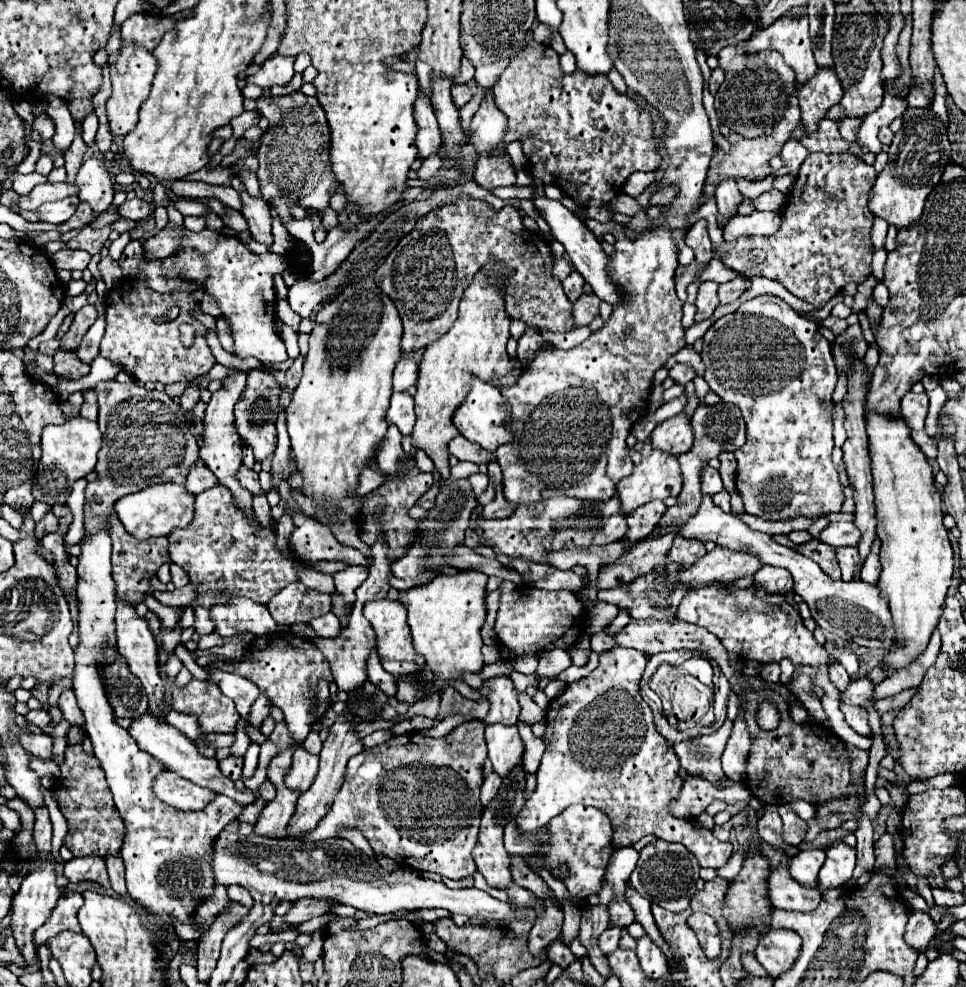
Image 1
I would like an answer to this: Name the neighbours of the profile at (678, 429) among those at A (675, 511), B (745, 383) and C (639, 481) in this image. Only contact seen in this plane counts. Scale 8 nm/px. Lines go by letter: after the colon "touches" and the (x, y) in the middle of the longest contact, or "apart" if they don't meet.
A: touches (692, 440)
B: apart
C: touches (664, 452)

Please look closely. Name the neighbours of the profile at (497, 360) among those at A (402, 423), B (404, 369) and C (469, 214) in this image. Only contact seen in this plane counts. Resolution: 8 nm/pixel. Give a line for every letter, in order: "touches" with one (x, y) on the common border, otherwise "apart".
A: touches (415, 414)
B: touches (417, 375)
C: touches (462, 296)

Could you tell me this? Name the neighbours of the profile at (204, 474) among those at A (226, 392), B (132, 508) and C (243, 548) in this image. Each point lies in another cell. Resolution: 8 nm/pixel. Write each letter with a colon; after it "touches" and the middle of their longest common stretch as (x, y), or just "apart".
A: touches (212, 473)
B: touches (188, 490)
C: touches (207, 489)

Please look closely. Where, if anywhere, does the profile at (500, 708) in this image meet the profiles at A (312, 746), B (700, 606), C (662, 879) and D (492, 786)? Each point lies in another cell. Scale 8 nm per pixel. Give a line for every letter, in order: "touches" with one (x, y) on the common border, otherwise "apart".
A: apart
B: apart
C: apart
D: apart

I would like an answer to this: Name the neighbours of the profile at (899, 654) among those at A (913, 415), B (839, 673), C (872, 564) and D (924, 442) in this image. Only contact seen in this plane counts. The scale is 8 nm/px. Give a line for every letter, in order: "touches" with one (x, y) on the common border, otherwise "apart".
A: touches (906, 422)
B: apart
C: touches (879, 558)
D: touches (918, 446)

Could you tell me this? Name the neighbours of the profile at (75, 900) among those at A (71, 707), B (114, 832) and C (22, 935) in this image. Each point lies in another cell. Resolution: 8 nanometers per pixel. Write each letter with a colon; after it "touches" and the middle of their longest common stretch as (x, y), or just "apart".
A: apart
B: apart
C: touches (48, 920)

